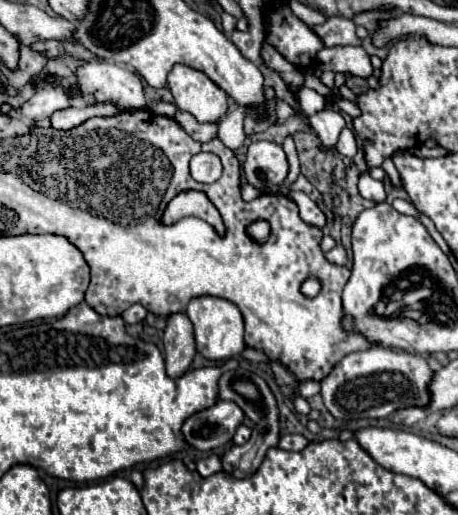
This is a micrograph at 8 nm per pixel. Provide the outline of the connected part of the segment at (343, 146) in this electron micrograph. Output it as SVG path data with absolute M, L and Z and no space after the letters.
M348 127L342 130L336 149L340 154L346 157L353 157L357 153L358 145L356 136Z

